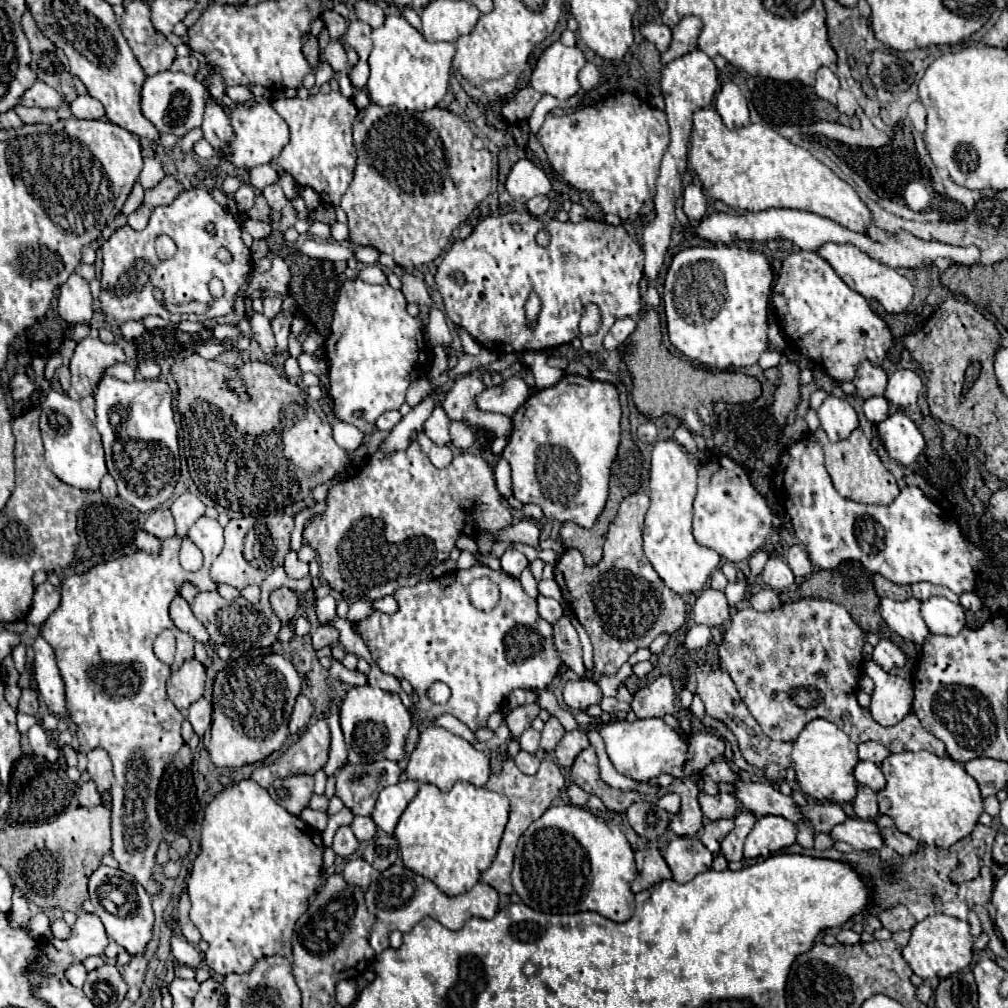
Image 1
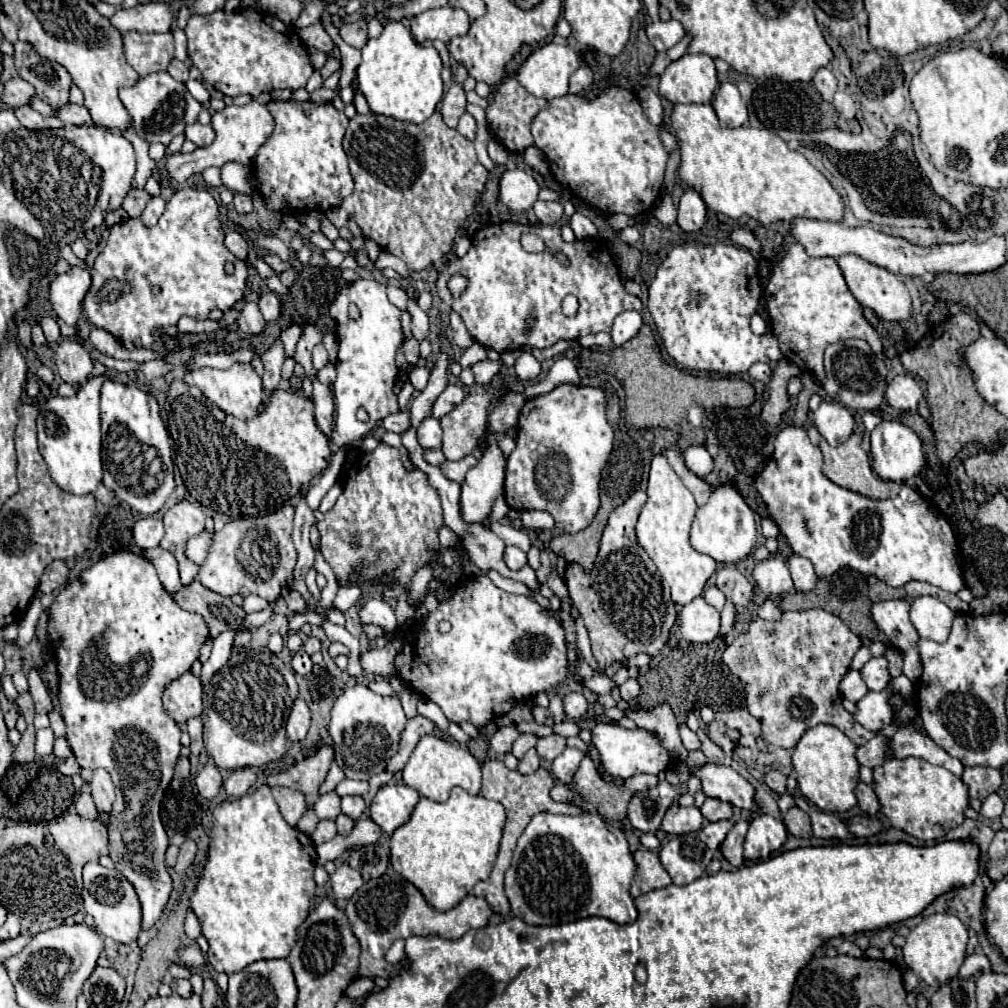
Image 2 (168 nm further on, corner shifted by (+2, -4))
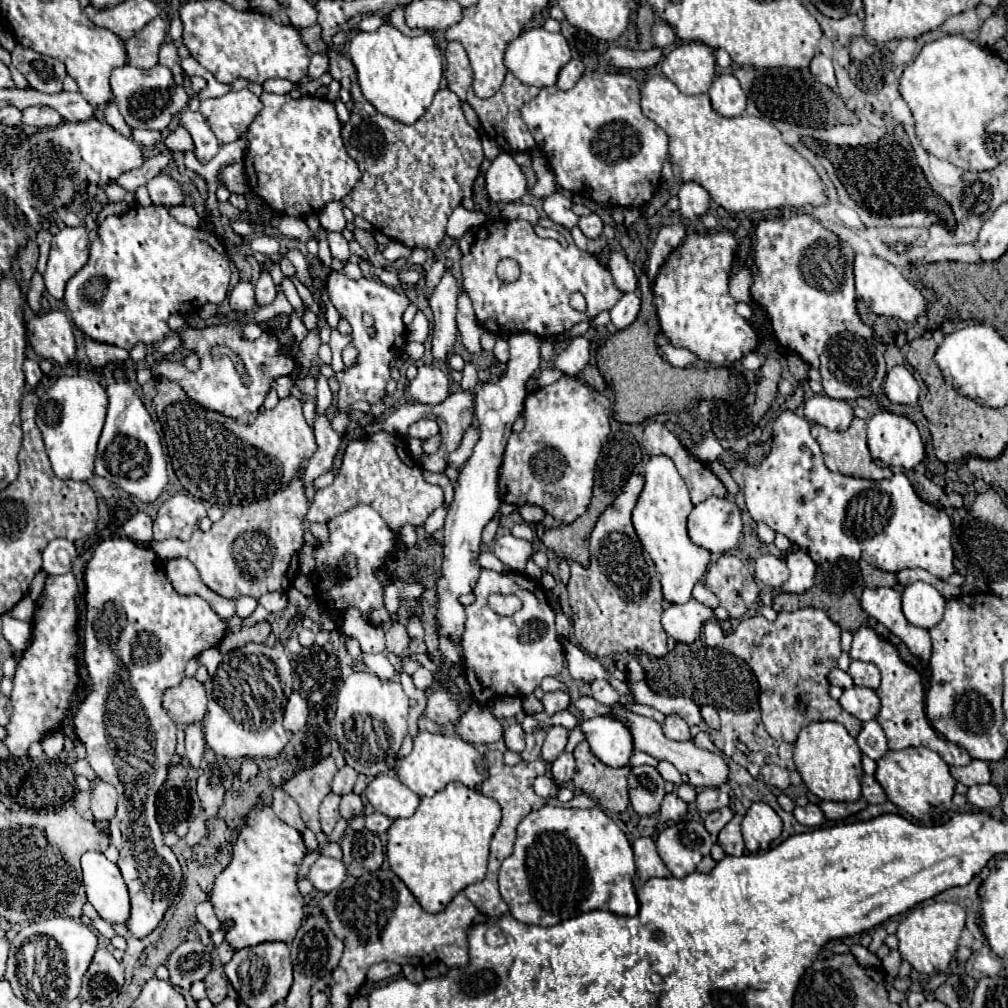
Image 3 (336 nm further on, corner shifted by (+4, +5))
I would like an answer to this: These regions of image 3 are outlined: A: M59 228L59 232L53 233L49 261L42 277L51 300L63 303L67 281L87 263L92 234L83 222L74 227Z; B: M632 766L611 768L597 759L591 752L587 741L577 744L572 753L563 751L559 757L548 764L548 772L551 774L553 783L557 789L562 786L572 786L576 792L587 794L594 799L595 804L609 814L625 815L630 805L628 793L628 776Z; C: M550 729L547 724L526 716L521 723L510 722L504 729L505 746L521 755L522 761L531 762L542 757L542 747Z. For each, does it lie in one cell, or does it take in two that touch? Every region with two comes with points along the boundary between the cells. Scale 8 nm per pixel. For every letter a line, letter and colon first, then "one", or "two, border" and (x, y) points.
A: one
B: two, border (572, 752), (575, 770), (571, 785)
C: two, border (520, 723), (525, 737), (525, 747), (519, 752)

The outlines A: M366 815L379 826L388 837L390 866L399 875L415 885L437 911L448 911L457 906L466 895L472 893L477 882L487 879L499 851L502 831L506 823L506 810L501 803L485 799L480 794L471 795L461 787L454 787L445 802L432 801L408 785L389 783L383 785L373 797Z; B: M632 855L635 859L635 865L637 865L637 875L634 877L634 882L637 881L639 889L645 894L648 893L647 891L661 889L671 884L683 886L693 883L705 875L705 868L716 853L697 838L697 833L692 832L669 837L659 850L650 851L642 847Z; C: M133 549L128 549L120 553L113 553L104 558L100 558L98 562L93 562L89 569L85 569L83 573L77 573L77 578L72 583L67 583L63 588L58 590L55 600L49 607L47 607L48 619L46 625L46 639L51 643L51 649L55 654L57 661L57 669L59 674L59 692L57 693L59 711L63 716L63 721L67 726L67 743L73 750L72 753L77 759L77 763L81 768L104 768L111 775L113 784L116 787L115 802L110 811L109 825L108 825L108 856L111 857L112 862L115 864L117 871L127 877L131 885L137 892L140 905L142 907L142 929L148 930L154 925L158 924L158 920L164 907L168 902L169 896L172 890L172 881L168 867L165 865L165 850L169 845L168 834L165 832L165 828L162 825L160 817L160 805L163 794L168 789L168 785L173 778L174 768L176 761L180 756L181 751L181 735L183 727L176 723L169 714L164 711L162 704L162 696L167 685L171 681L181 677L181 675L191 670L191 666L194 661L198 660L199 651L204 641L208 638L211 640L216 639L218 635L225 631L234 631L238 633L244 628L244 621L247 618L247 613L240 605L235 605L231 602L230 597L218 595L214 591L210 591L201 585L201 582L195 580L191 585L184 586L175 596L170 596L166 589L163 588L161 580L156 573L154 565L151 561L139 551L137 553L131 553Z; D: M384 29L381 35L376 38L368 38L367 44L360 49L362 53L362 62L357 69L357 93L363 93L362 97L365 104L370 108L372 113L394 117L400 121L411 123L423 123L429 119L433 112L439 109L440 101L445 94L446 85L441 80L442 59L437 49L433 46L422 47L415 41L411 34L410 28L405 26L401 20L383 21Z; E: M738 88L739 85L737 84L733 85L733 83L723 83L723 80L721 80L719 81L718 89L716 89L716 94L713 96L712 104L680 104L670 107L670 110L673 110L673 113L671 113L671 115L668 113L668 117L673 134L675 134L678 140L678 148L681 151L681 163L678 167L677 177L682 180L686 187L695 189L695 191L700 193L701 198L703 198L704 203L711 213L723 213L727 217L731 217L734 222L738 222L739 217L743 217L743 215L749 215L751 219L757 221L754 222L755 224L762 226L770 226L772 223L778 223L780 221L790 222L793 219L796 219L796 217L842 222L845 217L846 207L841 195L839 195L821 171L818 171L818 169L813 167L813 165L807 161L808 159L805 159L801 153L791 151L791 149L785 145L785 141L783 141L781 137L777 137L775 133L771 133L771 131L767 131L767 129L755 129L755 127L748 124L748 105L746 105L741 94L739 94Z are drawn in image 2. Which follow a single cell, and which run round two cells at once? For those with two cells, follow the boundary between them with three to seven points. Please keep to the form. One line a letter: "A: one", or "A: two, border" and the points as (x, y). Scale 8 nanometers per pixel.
A: two, border (420, 796), (408, 819), (389, 837)
B: two, border (659, 850), (660, 863), (669, 875), (672, 883)
C: two, border (172, 596), (183, 609), (197, 613), (202, 618), (206, 624), (209, 637)
D: one
E: two, border (712, 104), (717, 120), (723, 127), (747, 124)

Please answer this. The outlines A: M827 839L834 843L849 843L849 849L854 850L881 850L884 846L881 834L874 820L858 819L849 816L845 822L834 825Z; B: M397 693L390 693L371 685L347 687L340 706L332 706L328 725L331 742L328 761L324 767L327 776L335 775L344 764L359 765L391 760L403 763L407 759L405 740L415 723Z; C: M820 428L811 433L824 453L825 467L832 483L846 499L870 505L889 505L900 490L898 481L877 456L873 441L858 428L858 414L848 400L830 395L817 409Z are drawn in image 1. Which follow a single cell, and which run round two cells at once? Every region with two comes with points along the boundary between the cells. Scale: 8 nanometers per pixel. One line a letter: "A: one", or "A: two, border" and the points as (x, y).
A: one
B: two, border (339, 707), (337, 709), (337, 716), (347, 752), (345, 757), (347, 763)
C: two, border (821, 427), (824, 433), (834, 441), (845, 438), (857, 428)

